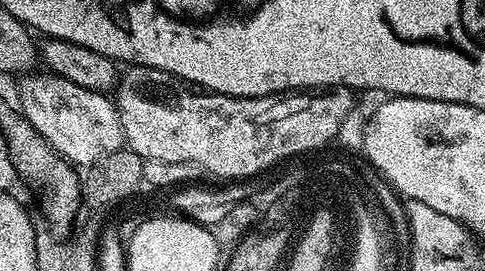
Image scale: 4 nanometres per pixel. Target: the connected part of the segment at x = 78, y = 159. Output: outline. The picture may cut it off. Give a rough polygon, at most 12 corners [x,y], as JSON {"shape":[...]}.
{"shape":[[48,71],[20,82],[20,114],[72,166],[124,148],[104,92]]}

